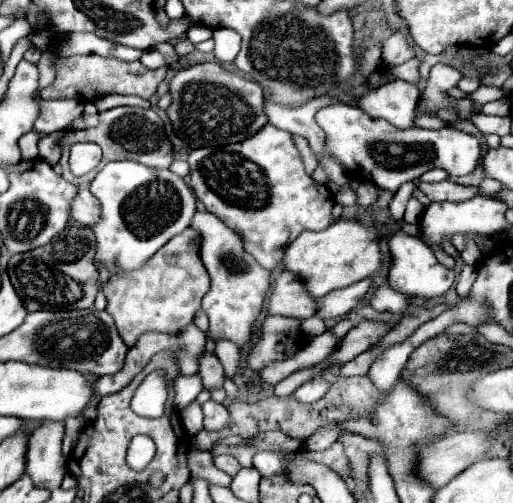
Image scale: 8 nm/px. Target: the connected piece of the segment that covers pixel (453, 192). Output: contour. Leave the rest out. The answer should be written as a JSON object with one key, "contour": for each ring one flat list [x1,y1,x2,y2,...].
{"contour":[[440,181,440,183,420,183,418,189,430,199,430,201,454,201,460,203,464,199,474,197,478,191,476,187,462,187,450,181]]}

